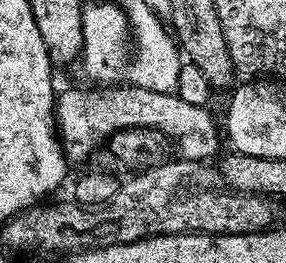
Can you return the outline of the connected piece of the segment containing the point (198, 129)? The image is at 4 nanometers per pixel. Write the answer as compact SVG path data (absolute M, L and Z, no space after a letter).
M123 84L124 86L116 86L114 88L108 88L106 90L88 90L86 92L82 92L80 90L63 90L59 91L58 97L54 102L54 129L59 137L61 146L64 147L64 157L68 159L69 163L76 164L76 162L80 162L83 160L87 154L92 154L96 149L99 148L100 145L102 147L109 141L112 134L118 133L119 130L126 129L156 129L161 130L165 136L174 143L174 150L177 150L179 157L186 162L204 162L205 160L212 160L208 158L215 159L217 157L216 149L220 146L220 136L222 140L222 130L219 126L216 127L216 122L212 119L211 109L208 106L199 106L198 104L186 104L186 100L182 100L175 92L171 94L162 94L160 92L150 92L150 88L142 88L141 86L134 86L131 84Z

